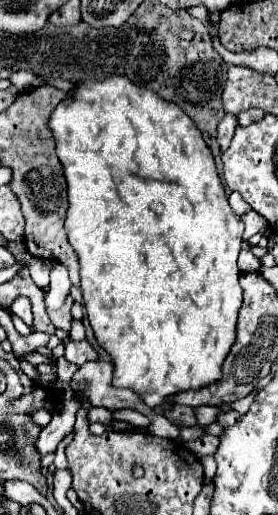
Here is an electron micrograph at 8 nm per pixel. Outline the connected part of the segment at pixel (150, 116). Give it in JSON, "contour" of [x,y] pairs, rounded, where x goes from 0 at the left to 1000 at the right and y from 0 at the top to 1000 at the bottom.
{"contour":[[[396,146],[374,157],[281,161],[259,184],[266,184],[259,192],[223,196],[180,223],[180,250],[201,266],[201,297],[245,351],[252,402],[237,421],[237,449],[245,449],[245,468],[288,503],[288,550],[295,550],[309,612],[338,639],[353,670],[403,693],[410,705],[403,751],[482,755],[504,779],[525,783],[540,794],[554,794],[597,786],[604,771],[633,763],[676,755],[727,755],[755,744],[799,740],[799,705],[827,685],[827,674],[842,670],[856,604],[871,596],[871,557],[856,550],[863,522],[849,515],[849,503],[871,483],[863,476],[871,476],[878,433],[820,398],[806,359],[777,332],[763,297],[727,270],[727,258],[712,254],[698,235],[669,231],[669,219],[640,212],[626,200],[576,192],[554,177],[496,169],[468,153],[432,146]]]}

